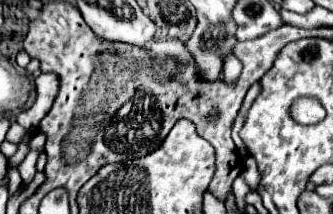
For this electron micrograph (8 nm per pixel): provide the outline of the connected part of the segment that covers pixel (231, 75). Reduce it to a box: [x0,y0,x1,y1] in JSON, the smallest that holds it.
[223,56,242,83]

